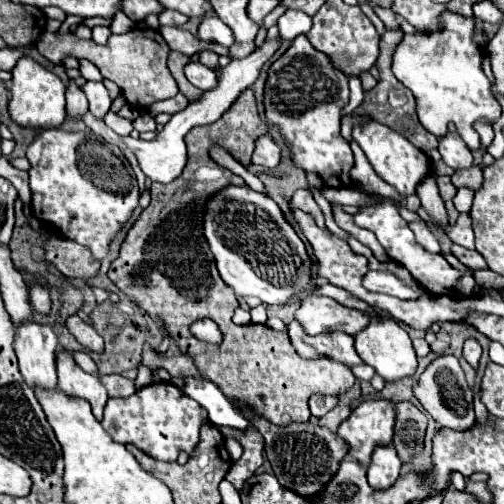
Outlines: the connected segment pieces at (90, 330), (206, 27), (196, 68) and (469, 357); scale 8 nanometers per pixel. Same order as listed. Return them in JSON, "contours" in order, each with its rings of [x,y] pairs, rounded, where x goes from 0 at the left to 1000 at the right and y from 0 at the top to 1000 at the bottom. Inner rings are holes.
{"contours":[[[[155,625],[135,629],[131,649],[135,649],[135,657],[139,657],[151,673],[163,677],[163,685],[167,685],[171,692],[183,692],[183,696],[206,692],[206,677],[202,677],[202,669],[190,661],[190,653],[187,653],[183,645],[167,641]]],[[[429,30],[405,34],[393,54],[393,73],[405,81],[425,81],[444,93],[460,93],[460,62]]],[[[377,121],[377,125],[365,133],[365,145],[369,145],[369,157],[373,157],[385,173],[393,173],[393,177],[401,177],[401,181],[413,181],[413,177],[429,173],[429,161],[433,161],[429,145],[417,141],[409,129],[401,129],[397,121]]],[[[929,673],[925,681],[921,681],[921,700],[917,700],[917,708],[948,736],[948,716],[952,716],[952,685],[940,677],[940,673]]]]}

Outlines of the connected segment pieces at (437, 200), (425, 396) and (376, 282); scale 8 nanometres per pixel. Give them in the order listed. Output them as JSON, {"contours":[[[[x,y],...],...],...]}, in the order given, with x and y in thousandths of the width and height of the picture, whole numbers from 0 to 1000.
{"contours":[[[[849,343],[825,371],[825,383],[837,399],[837,411],[857,427],[857,435],[869,438],[873,446],[889,446],[881,399],[877,399],[877,391],[869,383],[869,367],[865,367],[865,343]]],[[[877,704],[869,712],[861,712],[845,728],[845,736],[833,744],[833,752],[821,760],[817,776],[865,839],[893,847],[893,851],[913,851],[913,855],[933,851],[933,843],[944,839],[940,804],[937,804],[940,780],[929,768],[925,752],[921,752],[921,736],[917,736],[917,728],[901,704]]],[[[730,538],[722,550],[722,569],[730,577],[782,585],[790,593],[829,593],[833,589],[833,577],[821,577],[813,565],[806,565],[798,554],[790,554],[774,538]]]]}

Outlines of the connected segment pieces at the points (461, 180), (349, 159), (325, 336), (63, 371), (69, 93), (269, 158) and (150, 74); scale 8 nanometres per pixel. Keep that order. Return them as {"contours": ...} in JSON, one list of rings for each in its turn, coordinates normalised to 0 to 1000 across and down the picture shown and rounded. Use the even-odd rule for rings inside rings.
{"contours":[[[[937,327],[929,335],[909,335],[897,347],[897,363],[905,371],[933,371],[933,375],[952,375],[956,367],[956,335],[948,327]]],[[[591,69],[575,97],[540,125],[528,161],[528,236],[548,244],[579,296],[579,319],[603,339],[623,339],[651,371],[694,371],[690,339],[702,327],[698,296],[675,268],[675,220],[690,208],[690,157],[651,125],[643,105],[619,97],[603,69]]],[[[579,637],[571,645],[575,677],[595,696],[595,708],[619,712],[619,708],[659,708],[663,716],[675,716],[690,728],[718,720],[710,700],[702,696],[702,669],[679,657],[647,657],[635,665],[611,665],[591,637]]],[[[119,692],[111,704],[111,740],[115,740],[115,772],[139,780],[147,788],[163,788],[183,804],[183,819],[190,831],[202,831],[206,804],[214,796],[214,780],[190,744],[167,740],[147,708],[143,696]]],[[[139,157],[131,169],[131,224],[139,232],[163,232],[175,220],[175,200],[167,181]]],[[[524,268],[508,280],[508,300],[504,300],[496,323],[528,327],[528,331],[548,331],[556,323],[556,292],[540,280],[536,268]]],[[[270,54],[254,65],[222,69],[206,89],[194,89],[183,77],[179,81],[155,77],[155,73],[147,73],[147,65],[119,69],[119,65],[91,62],[71,81],[71,97],[107,129],[123,129],[131,113],[175,117],[179,125],[187,125],[198,137],[202,153],[226,161],[242,177],[250,200],[258,208],[270,208],[274,216],[286,216],[298,204],[317,200],[317,196],[337,196],[353,185],[353,169],[329,133],[337,93],[321,77],[317,62],[310,62],[310,58],[294,58],[294,65],[290,65],[290,58]]]]}

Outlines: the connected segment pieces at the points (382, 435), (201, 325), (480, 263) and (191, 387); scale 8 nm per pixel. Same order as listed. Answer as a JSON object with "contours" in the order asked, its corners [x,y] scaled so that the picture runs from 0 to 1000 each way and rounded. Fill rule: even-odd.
{"contours":[[[[726,792],[694,819],[694,827],[683,839],[675,839],[667,859],[675,859],[683,875],[690,875],[694,883],[690,907],[730,927],[738,891],[746,891],[746,883],[778,879],[782,835],[786,835],[782,796]]],[[[397,633],[381,645],[381,661],[393,669],[393,673],[405,673],[413,681],[437,681],[440,677],[440,661],[433,653],[433,645],[425,645],[425,637],[413,637],[413,633]]],[[[897,486],[893,498],[897,498],[897,506],[901,506],[913,522],[921,522],[925,530],[933,530],[933,534],[940,534],[940,538],[948,538],[948,534],[968,534],[960,510],[956,510],[948,498],[929,498],[929,494],[913,490],[913,486]]],[[[369,748],[369,768],[361,772],[377,792],[393,796],[409,815],[413,831],[433,847],[456,847],[476,859],[488,859],[496,835],[476,823],[476,815],[448,792],[448,784],[413,756],[397,756],[389,748]]]]}

